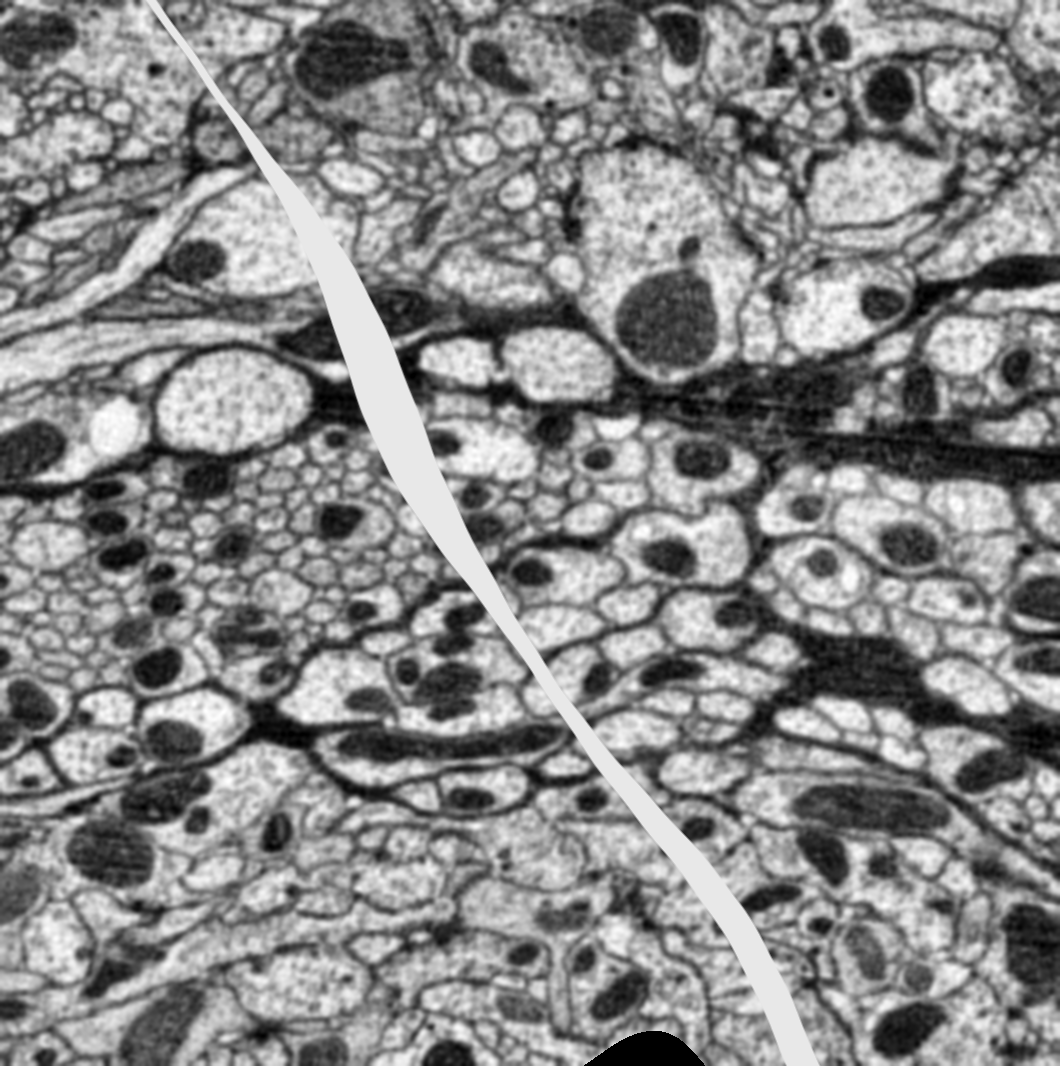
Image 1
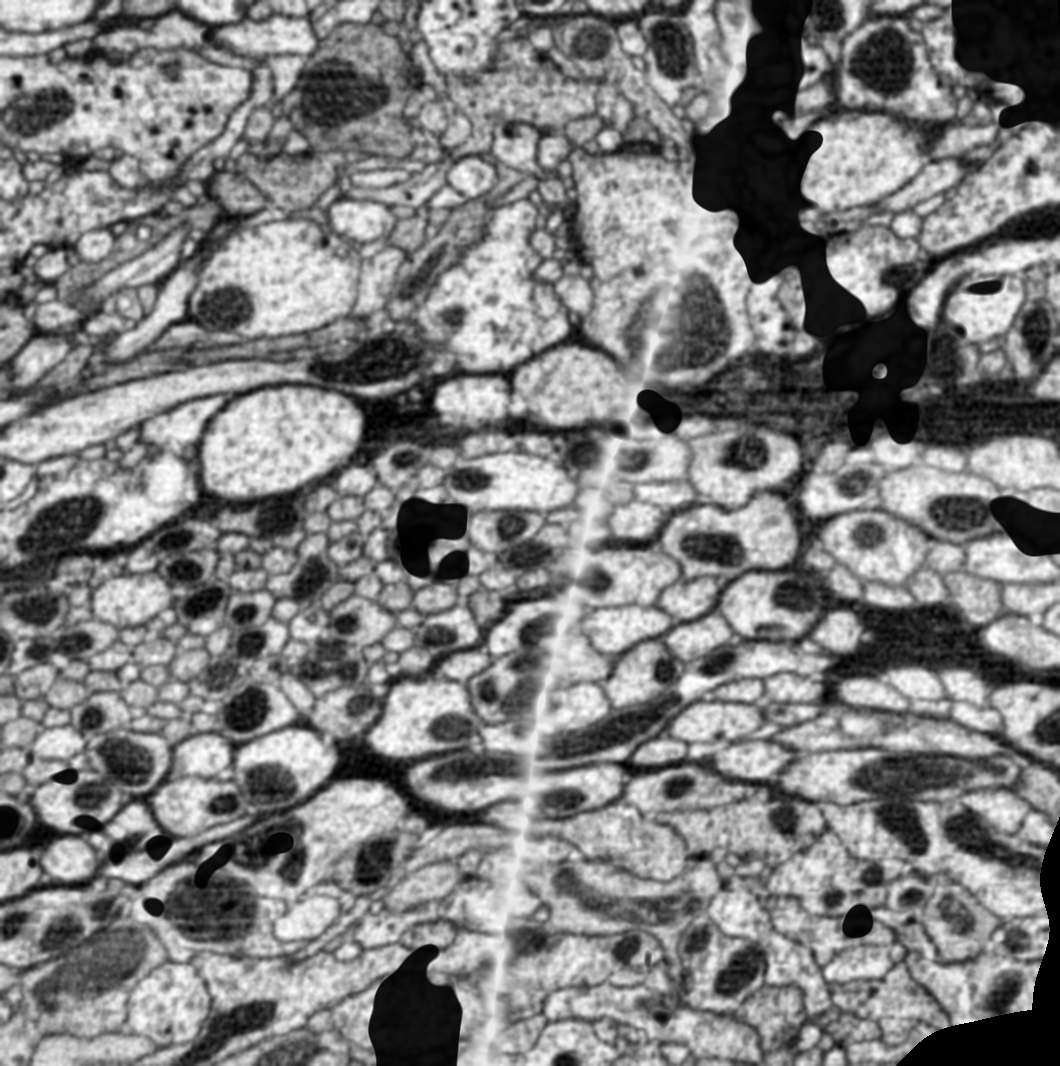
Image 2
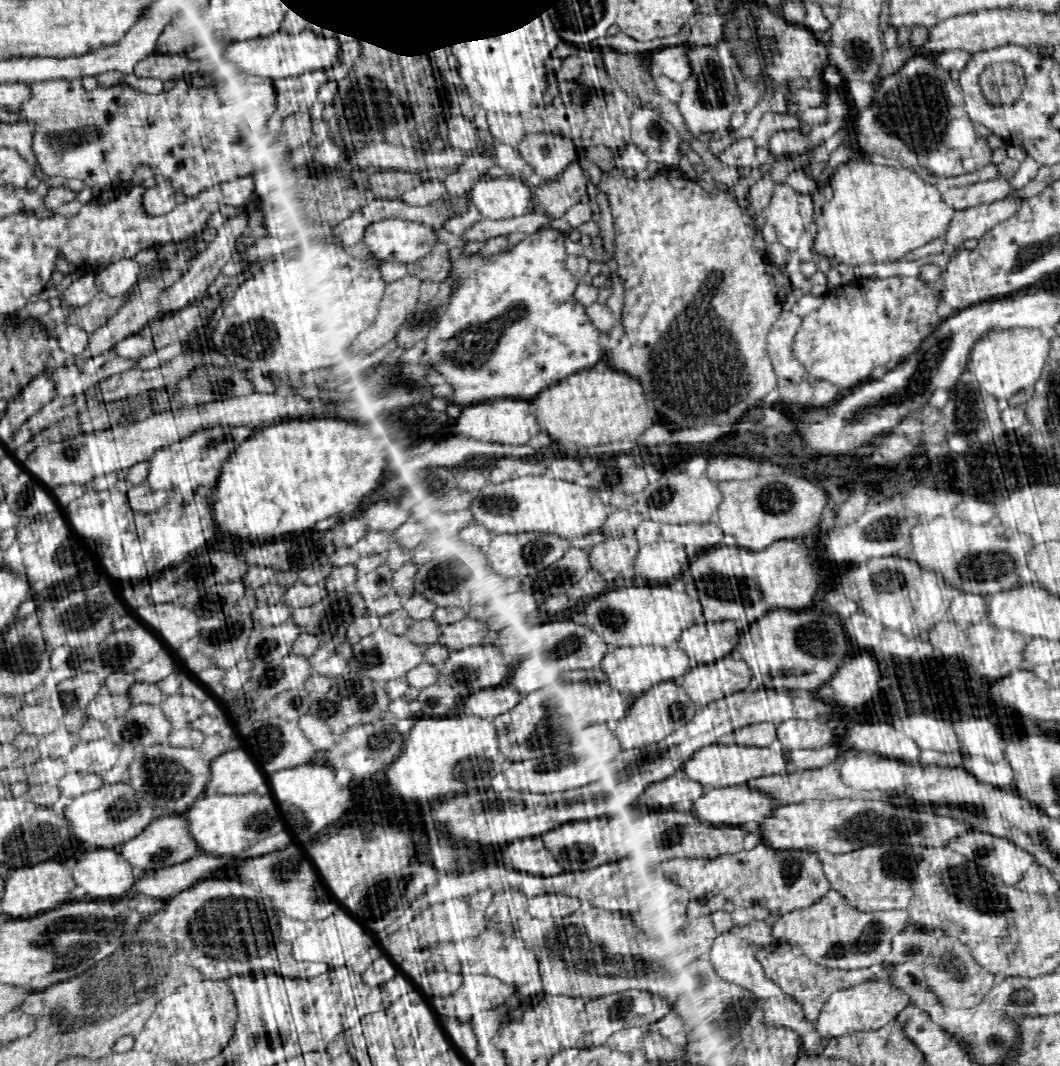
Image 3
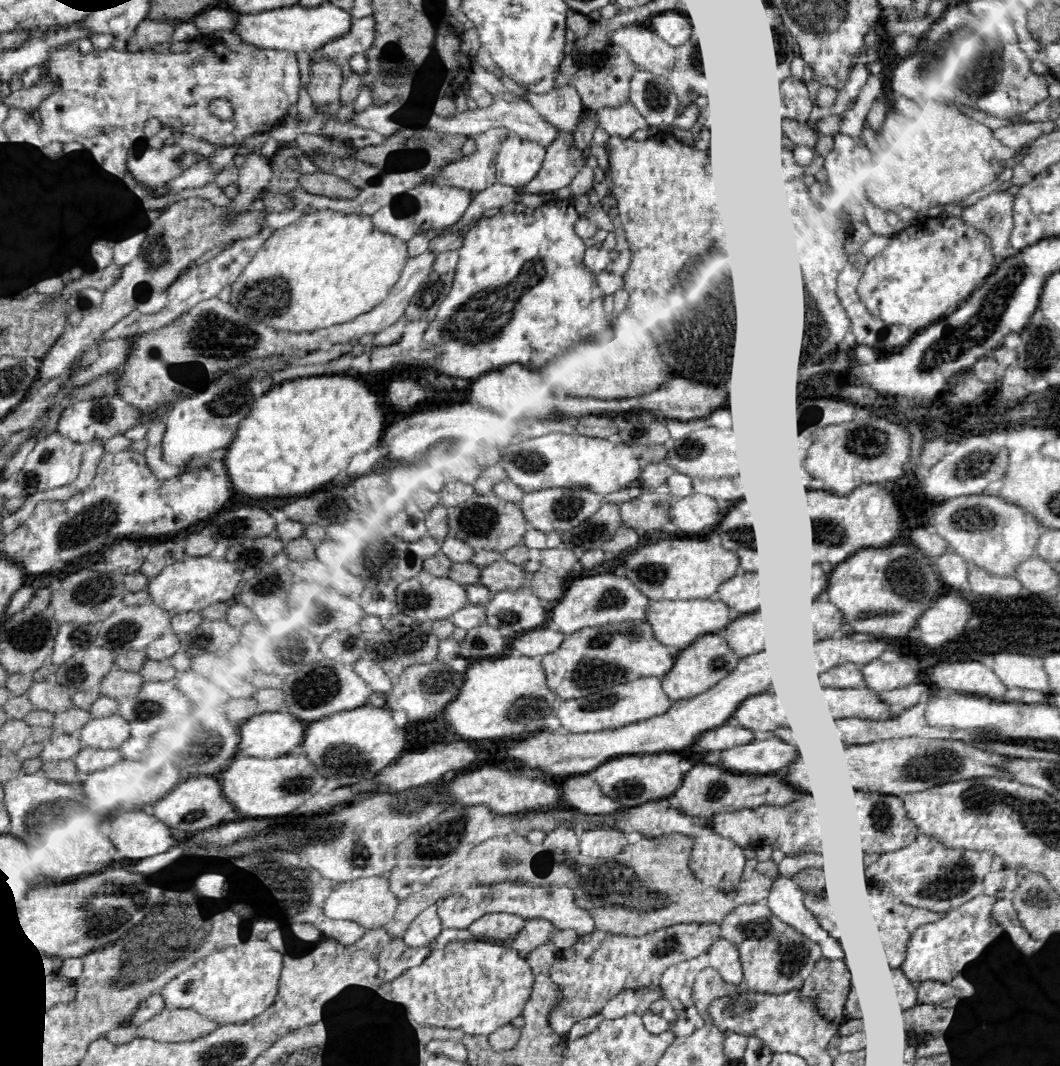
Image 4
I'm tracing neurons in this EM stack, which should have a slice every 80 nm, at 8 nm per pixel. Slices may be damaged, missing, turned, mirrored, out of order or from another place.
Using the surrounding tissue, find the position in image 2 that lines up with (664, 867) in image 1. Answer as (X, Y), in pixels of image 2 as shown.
(767, 837)

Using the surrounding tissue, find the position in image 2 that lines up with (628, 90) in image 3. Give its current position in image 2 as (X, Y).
(594, 67)

